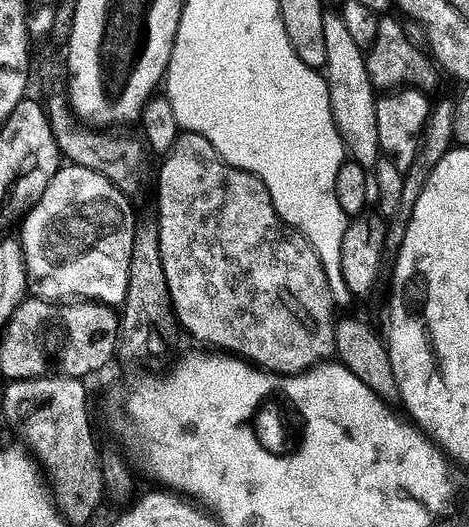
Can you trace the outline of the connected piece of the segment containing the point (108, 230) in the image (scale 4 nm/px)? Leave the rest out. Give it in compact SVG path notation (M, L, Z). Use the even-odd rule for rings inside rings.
M70 164L58 169L56 178L52 178L52 182L48 182L48 190L44 190L44 194L39 198L37 204L26 213L21 221L20 239L22 249L26 255L26 269L28 270L28 278L30 279L30 292L34 296L39 296L42 302L93 302L95 304L109 304L111 306L125 305L129 290L130 280L130 263L133 258L133 242L134 234L138 228L139 221L134 218L134 208L131 197L125 196L108 178L104 178L98 172L93 172L87 168L82 168L79 164Z

